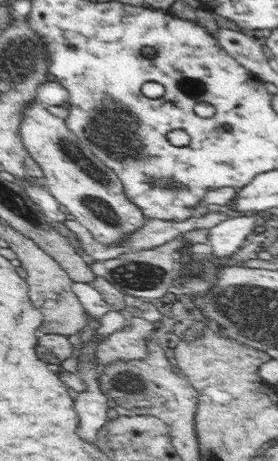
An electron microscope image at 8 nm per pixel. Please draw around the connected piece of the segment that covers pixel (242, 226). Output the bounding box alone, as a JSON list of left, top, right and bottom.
[208,215,258,260]

